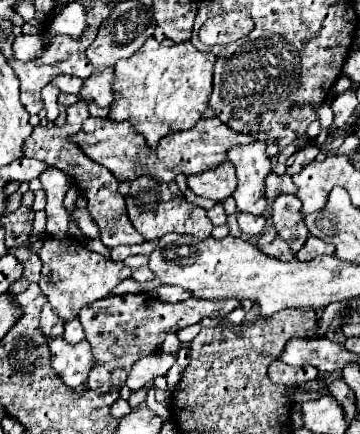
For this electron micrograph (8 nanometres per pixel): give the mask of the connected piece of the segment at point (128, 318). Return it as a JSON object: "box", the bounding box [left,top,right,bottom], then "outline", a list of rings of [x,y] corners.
{"box":[79,295,240,393],"outline":[[[111,295],[93,305],[85,305],[79,313],[79,321],[85,329],[85,339],[91,345],[93,353],[93,369],[89,373],[89,389],[103,393],[105,389],[123,387],[131,365],[155,351],[165,339],[167,331],[177,333],[183,327],[199,323],[205,315],[207,317],[225,317],[240,306],[240,301],[228,299],[223,303],[215,301],[201,301],[201,299],[187,299],[179,303],[161,303],[153,297],[145,295]]]}

